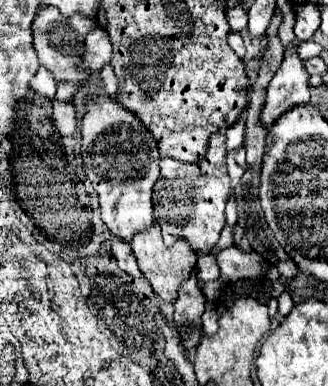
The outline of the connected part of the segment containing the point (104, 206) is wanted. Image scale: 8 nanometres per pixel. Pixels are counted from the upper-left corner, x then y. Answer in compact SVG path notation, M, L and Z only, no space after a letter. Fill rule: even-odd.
M105 93L85 99L85 115L81 119L81 159L85 175L99 195L99 211L103 223L115 237L131 239L137 231L153 223L153 185L159 177L157 141L135 113L127 113L123 105Z

